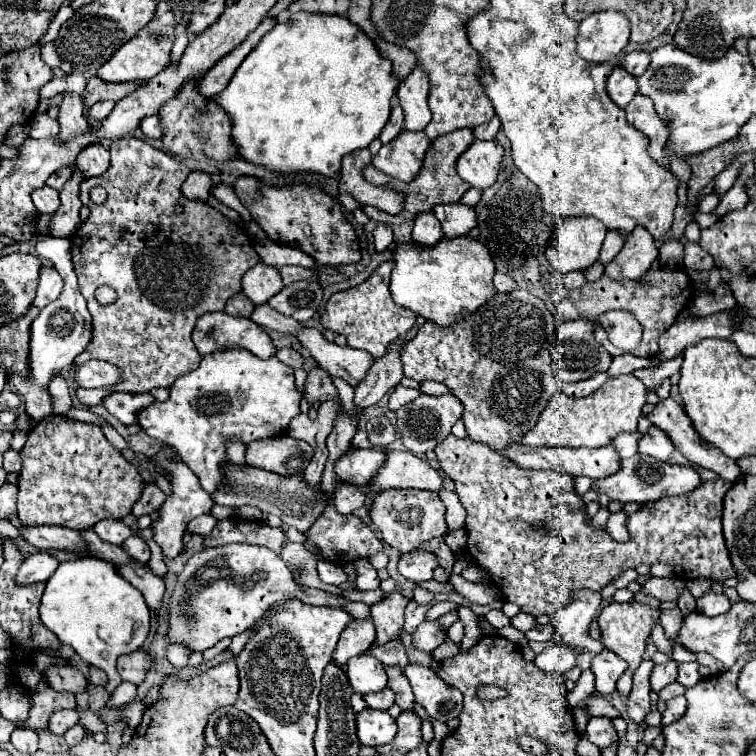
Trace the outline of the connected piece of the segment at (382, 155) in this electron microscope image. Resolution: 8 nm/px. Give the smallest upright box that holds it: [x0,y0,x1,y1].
[373,131,431,183]

